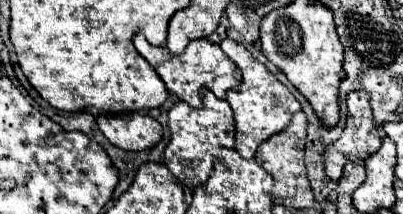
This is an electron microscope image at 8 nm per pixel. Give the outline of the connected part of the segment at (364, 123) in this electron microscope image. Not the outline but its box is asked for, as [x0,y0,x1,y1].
[324,90,382,180]

